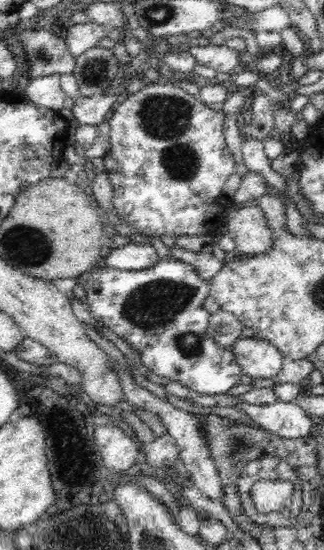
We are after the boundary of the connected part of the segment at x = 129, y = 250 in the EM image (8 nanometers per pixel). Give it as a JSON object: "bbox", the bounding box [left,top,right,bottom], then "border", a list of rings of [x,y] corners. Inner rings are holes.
{"bbox":[106,243,159,271],"border":[[[131,243],[111,250],[106,265],[121,271],[141,271],[153,267],[159,255],[153,244]]]}

